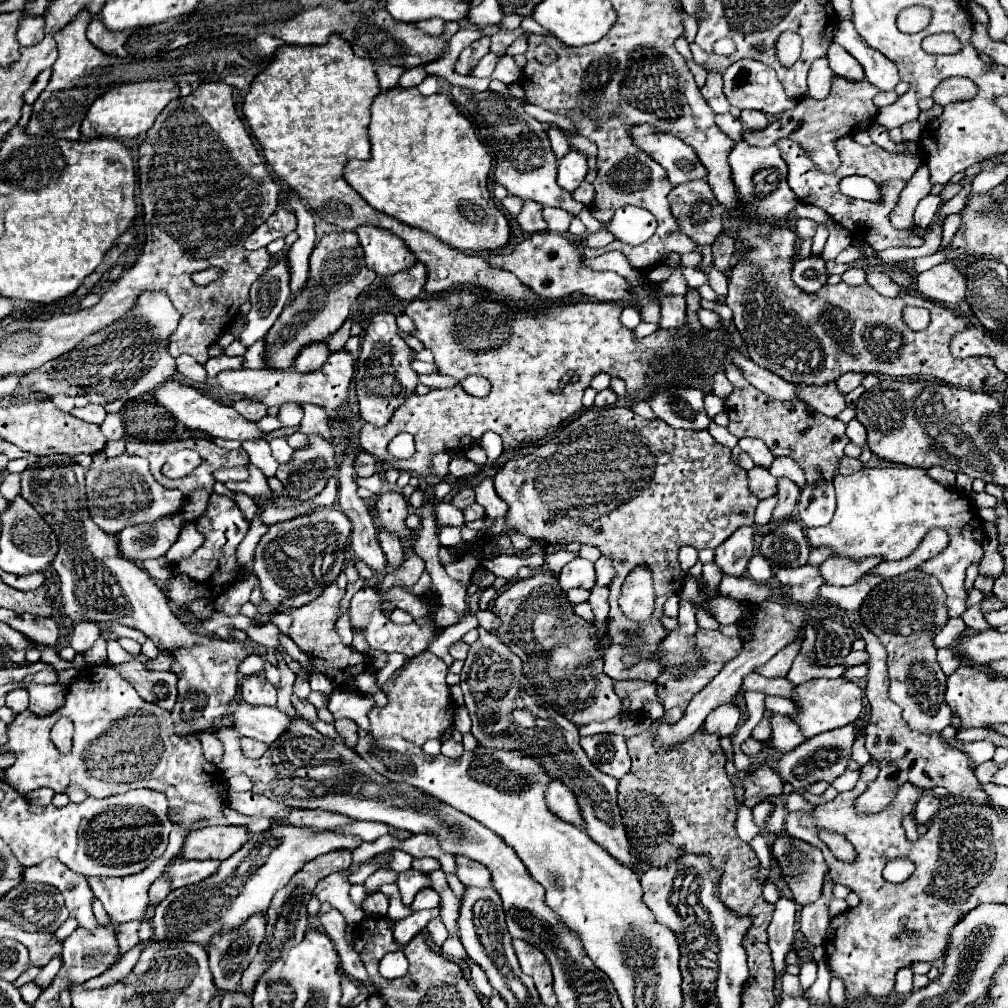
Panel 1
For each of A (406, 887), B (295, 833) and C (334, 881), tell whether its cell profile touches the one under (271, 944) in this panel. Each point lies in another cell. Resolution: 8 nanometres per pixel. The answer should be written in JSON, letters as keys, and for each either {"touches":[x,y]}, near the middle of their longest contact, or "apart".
{"A":"apart","B":{"touches":[302,868]},"C":{"touches":[328,875]}}

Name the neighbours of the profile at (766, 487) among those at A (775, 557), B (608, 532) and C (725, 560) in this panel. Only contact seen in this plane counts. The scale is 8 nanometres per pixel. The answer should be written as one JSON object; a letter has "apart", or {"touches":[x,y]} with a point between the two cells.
{"A":"apart","B":{"touches":[750,488]},"C":"apart"}

